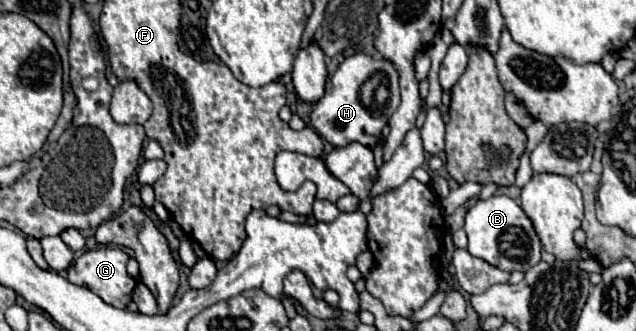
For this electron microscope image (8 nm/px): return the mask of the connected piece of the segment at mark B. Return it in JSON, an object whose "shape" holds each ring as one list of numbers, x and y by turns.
{"shape":[[494,195,486,201,478,201,468,213,464,231,468,235,468,251,474,257,480,257,488,261,494,267,500,267,508,273,512,271,528,271,540,261,540,239,532,227,532,221,526,217,522,207,506,197,506,195]]}

